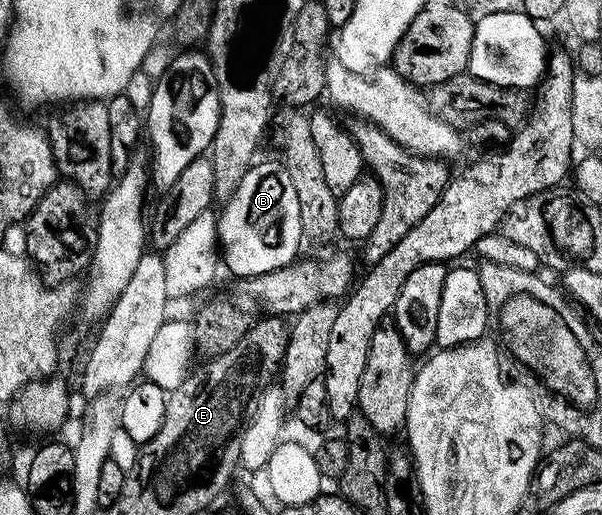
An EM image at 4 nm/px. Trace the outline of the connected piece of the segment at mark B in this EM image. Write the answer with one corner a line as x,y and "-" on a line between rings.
281,160
262,161
251,165
244,175
240,187
225,202
223,213
218,217
218,244
224,265
231,269
235,278
255,277
268,271
276,271
289,265
299,256
298,244
304,241
300,227
300,202
296,200
296,191
292,188
292,179

